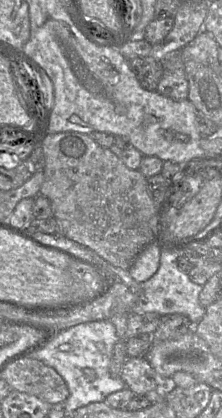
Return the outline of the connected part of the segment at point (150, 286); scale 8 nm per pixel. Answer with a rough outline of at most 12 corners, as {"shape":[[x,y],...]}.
{"shape":[[162,243],[159,268],[141,283],[132,313],[182,314],[206,308],[203,286],[182,272],[185,246]]}

